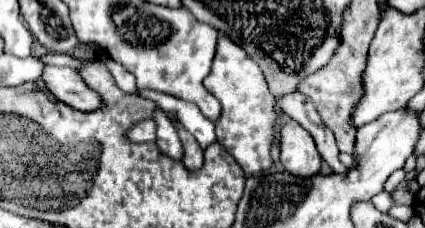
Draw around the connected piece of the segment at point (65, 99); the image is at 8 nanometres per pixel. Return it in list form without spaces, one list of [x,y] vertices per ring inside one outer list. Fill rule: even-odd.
[[[44,67],[42,79],[48,93],[74,109],[94,111],[102,105],[100,97],[86,87],[82,77],[70,67]]]

